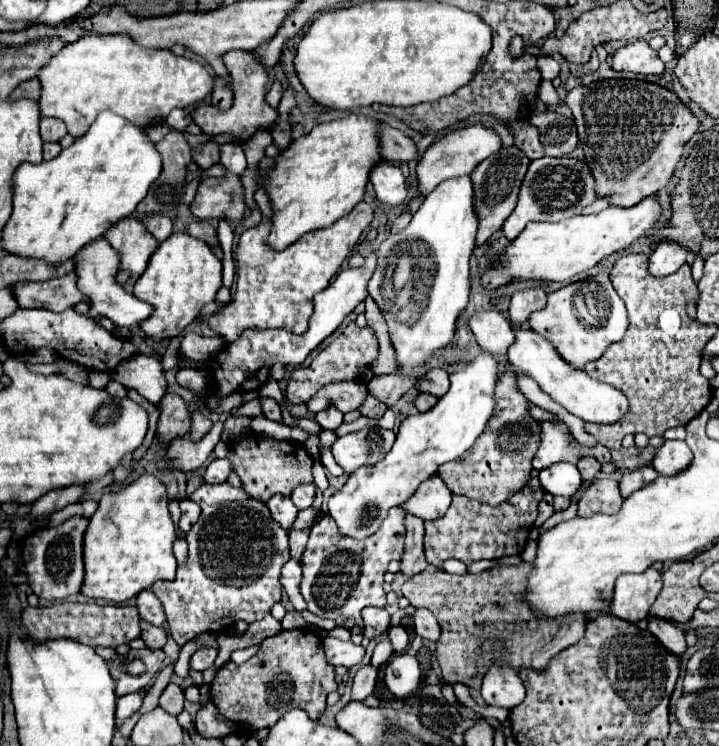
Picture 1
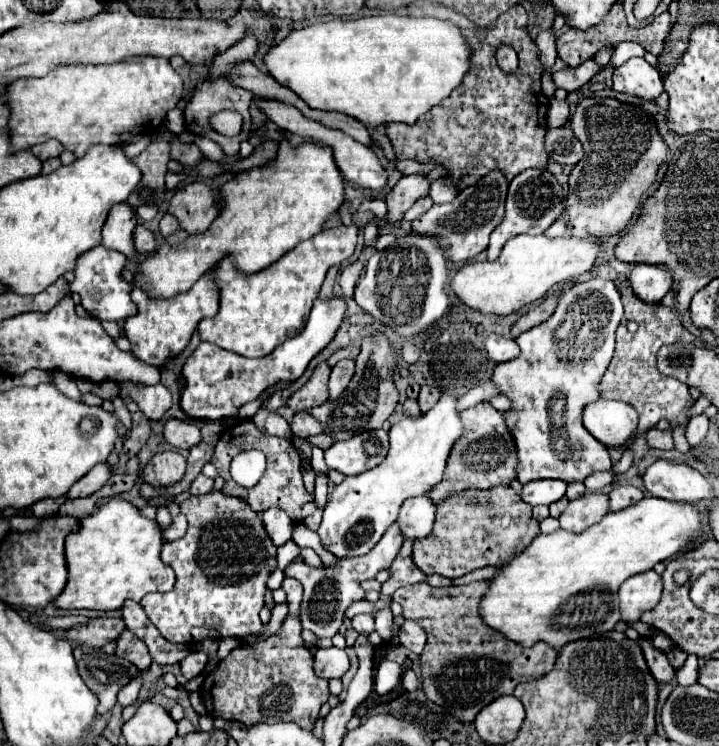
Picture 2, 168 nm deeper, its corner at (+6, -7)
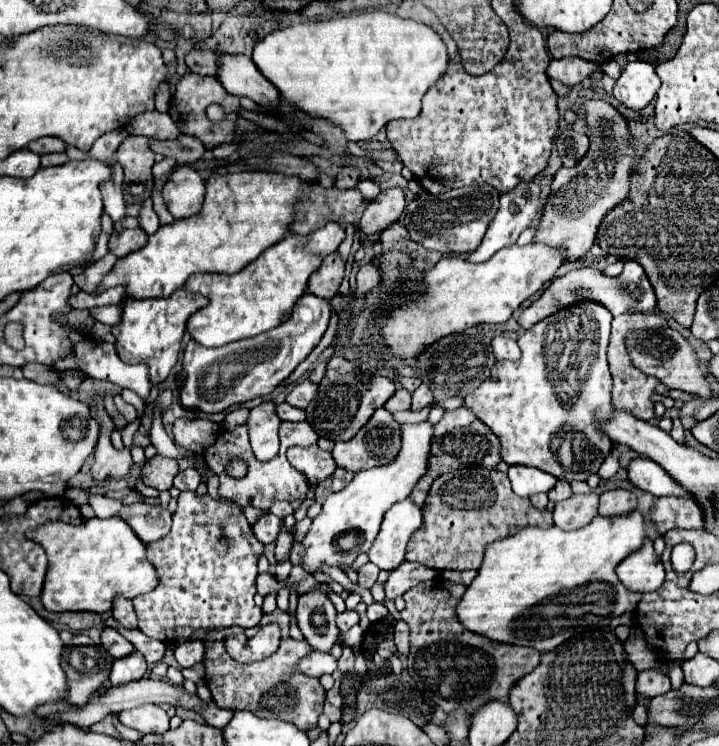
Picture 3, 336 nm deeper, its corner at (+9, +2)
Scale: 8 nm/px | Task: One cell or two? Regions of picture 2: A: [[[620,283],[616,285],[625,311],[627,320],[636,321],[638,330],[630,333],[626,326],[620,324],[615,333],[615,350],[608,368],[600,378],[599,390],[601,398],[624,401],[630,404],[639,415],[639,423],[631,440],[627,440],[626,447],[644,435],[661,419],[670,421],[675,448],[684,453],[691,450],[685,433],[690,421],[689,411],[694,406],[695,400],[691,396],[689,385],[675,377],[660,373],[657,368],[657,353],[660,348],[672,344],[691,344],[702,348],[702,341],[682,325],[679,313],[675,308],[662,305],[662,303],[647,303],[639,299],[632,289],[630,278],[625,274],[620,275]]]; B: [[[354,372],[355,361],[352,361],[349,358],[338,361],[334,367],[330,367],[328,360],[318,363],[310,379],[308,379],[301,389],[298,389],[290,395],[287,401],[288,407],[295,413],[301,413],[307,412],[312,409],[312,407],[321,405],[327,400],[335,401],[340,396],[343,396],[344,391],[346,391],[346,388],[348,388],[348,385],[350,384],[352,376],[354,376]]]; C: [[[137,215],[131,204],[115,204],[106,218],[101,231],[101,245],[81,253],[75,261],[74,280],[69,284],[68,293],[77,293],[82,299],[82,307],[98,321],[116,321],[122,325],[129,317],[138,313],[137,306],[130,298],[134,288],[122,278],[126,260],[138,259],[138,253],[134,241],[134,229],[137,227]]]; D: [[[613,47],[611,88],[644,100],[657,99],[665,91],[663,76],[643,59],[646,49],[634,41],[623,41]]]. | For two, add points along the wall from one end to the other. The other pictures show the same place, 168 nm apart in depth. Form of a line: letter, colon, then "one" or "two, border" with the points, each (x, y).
A: one
B: two, border (332, 367), (326, 384), (328, 399)
C: two, border (101, 243), (105, 247), (121, 252), (127, 258)
D: two, border (642, 58), (633, 56), (613, 67)

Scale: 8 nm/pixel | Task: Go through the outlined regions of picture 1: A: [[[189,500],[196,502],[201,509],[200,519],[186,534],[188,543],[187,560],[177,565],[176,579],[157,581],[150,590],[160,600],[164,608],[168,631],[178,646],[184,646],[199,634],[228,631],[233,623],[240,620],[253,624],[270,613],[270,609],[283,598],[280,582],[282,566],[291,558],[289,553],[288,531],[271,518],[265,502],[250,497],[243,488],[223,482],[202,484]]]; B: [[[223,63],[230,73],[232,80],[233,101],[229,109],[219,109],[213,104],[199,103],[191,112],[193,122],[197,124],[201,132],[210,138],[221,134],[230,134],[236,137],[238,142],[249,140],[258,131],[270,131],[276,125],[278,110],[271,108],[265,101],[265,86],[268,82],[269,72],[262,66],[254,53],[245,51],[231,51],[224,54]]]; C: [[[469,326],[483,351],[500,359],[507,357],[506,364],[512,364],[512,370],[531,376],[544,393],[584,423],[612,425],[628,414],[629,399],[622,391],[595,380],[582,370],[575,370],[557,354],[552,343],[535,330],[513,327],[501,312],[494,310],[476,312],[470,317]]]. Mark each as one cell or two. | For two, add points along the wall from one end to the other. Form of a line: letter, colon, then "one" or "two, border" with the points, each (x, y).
A: one
B: one
C: two, border (513, 327), (514, 340), (506, 351), (506, 356)

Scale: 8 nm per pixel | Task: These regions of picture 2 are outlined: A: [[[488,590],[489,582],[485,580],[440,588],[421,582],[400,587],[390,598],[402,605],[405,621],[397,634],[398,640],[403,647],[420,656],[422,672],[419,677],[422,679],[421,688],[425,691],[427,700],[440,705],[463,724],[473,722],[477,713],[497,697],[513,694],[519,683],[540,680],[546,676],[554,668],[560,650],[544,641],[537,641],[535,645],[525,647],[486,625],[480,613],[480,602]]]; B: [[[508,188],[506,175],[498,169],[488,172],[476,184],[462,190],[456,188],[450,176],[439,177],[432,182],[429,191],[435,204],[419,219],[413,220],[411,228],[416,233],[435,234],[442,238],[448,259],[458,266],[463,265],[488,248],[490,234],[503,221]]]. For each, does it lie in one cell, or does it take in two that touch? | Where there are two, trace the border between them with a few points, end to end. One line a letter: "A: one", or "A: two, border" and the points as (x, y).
A: two, border (405, 619), (414, 620), (426, 634), (426, 641), (419, 655)
B: two, border (459, 190), (453, 200), (447, 203), (434, 204)

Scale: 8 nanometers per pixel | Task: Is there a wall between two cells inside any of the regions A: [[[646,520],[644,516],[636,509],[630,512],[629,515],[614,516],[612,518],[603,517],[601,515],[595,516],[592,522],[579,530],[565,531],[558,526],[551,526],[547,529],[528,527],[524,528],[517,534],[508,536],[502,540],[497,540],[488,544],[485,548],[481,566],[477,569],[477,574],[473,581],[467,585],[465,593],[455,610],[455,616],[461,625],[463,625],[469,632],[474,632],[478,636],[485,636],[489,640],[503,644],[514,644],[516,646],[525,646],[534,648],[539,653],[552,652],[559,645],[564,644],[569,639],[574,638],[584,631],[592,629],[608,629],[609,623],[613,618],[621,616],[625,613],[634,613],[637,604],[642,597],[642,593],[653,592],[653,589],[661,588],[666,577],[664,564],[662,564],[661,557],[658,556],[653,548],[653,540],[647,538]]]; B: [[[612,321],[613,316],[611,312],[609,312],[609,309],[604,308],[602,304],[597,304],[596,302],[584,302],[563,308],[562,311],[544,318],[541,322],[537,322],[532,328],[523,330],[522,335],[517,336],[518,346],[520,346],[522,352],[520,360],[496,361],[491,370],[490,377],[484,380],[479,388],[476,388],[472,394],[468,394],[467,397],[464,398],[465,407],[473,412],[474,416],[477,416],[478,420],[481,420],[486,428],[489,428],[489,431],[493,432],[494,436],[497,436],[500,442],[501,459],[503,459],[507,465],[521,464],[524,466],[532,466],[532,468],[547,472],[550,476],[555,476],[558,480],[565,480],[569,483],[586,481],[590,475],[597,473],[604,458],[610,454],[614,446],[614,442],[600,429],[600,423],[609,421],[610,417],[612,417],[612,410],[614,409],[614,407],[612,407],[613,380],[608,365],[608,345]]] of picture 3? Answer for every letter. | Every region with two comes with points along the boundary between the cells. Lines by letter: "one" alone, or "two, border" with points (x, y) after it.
A: two, border (646, 537), (640, 546), (625, 556), (614, 569), (618, 579), (629, 590), (641, 593)
B: one

